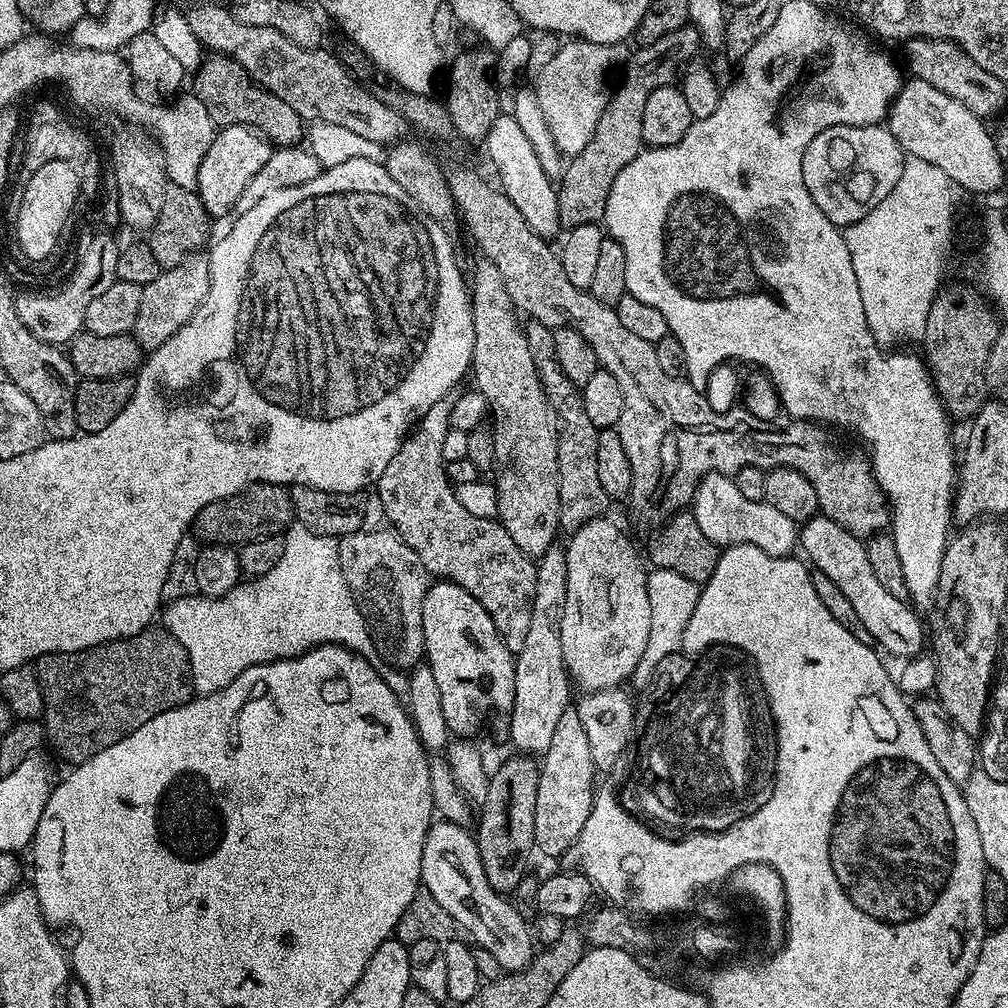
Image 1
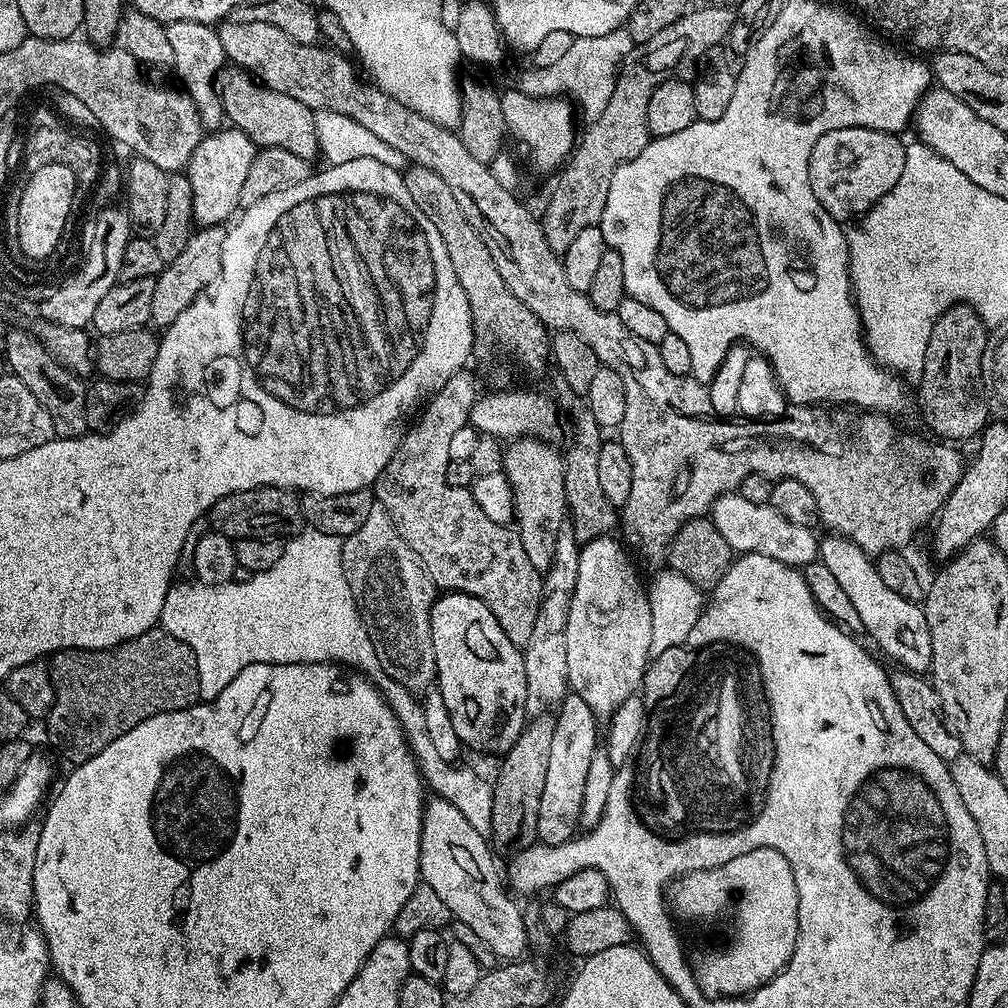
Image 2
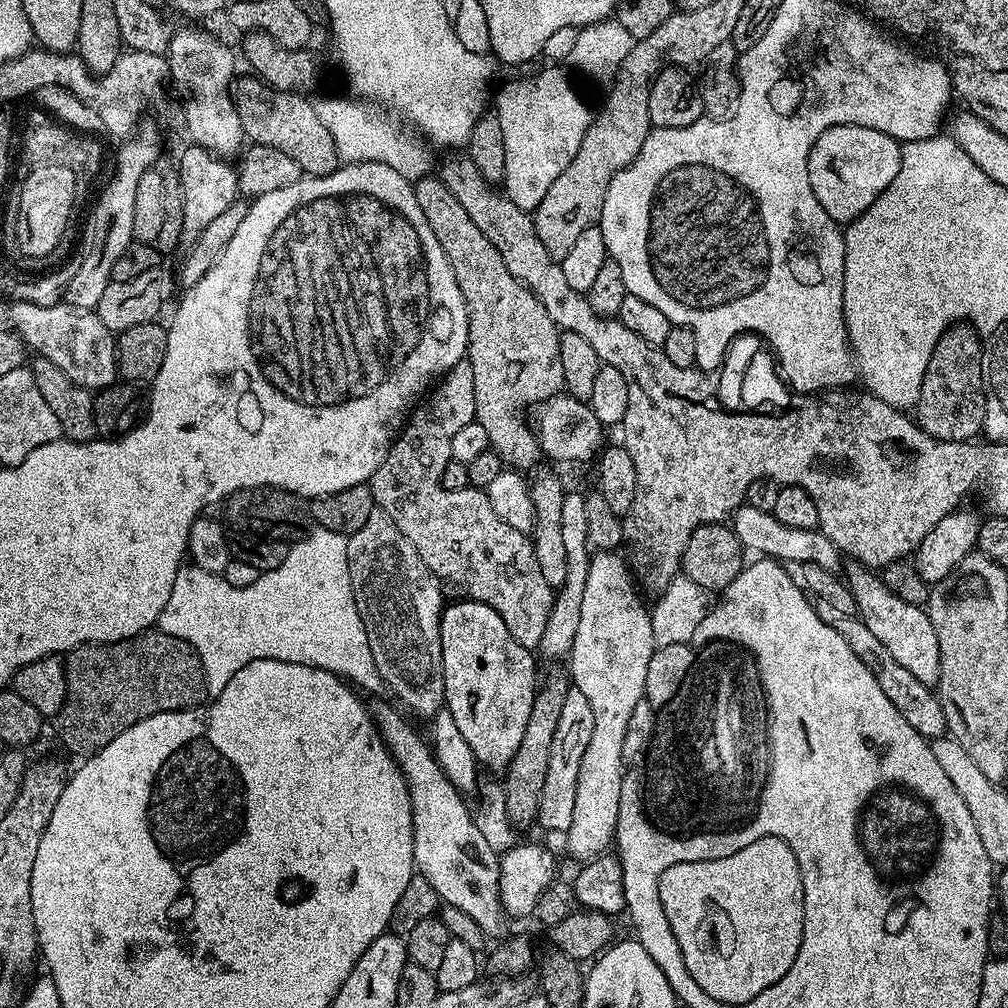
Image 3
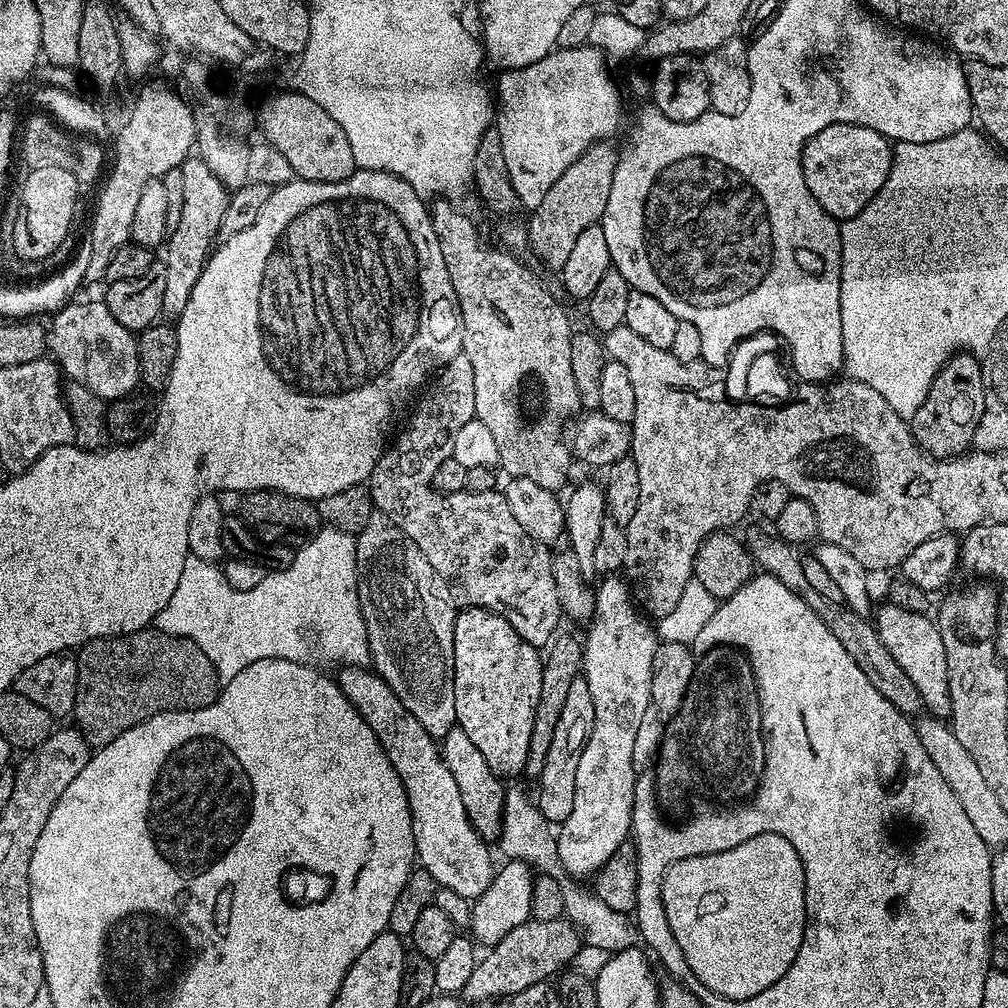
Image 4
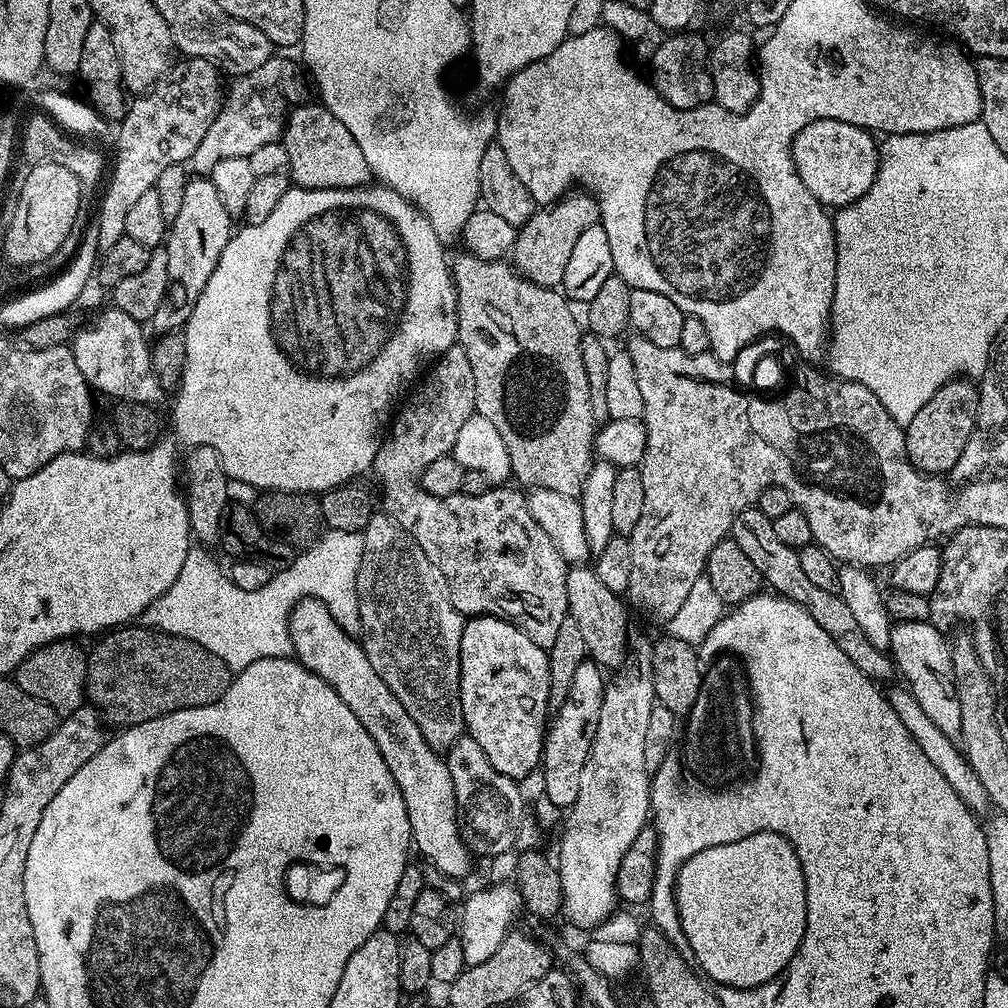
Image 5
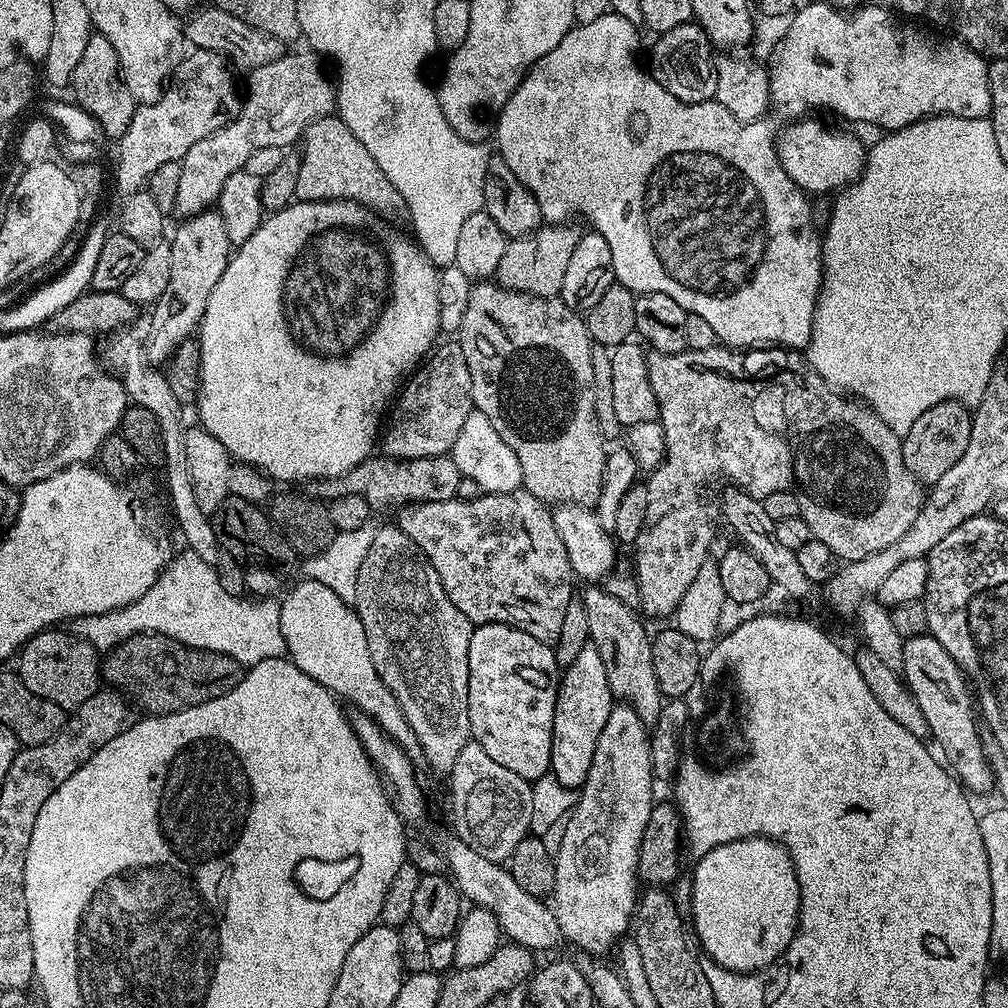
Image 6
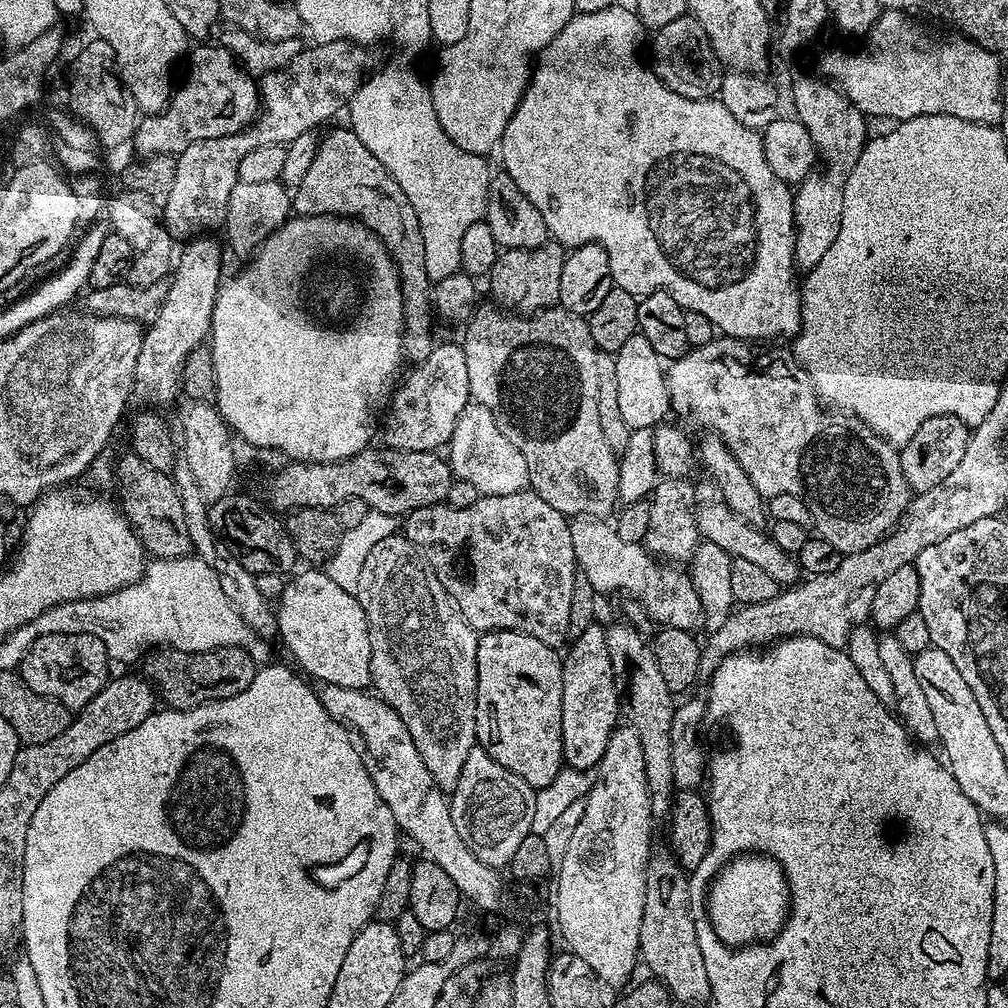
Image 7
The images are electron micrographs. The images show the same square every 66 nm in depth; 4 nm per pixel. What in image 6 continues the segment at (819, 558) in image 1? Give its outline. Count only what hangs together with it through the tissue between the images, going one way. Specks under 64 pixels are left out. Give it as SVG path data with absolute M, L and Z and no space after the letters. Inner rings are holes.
M927 634L907 637L904 641L902 680L929 724L931 739L940 743L945 756L943 759L950 765L956 779L969 793L991 793L994 788L993 776L984 754L982 736L976 733L978 716L974 711L974 696L969 681L954 658L946 654L942 642Z

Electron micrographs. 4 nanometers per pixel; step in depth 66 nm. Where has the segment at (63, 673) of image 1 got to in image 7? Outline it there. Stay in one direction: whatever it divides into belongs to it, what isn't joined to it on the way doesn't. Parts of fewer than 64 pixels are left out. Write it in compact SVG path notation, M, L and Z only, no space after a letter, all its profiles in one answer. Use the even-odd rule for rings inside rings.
M157 647L143 657L143 675L154 682L158 696L172 708L195 708L209 700L234 698L254 682L257 661L244 648L211 648L205 652L178 652L175 648Z

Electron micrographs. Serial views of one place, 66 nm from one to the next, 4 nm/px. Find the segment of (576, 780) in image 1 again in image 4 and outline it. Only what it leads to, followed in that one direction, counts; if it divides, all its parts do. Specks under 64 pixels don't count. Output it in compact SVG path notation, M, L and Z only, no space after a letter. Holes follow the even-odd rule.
M578 675L570 685L566 706L562 706L562 718L558 718L558 726L554 726L554 742L550 742L546 762L538 777L540 789L537 790L536 796L534 795L536 807L553 825L559 826L566 818L570 818L570 810L574 806L574 781L578 775L578 758L586 746L593 726L594 698L591 697L590 686L585 682L583 675Z

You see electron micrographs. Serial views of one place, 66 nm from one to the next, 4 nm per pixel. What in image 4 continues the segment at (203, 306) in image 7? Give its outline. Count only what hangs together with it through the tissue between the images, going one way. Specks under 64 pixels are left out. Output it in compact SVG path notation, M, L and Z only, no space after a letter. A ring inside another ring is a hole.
M189 158L180 165L180 169L182 218L178 218L178 226L169 231L162 256L162 262L166 266L166 290L162 294L162 306L163 315L172 316L168 318L179 318L182 310L186 310L186 302L190 302L190 294L194 294L194 286L198 286L198 278L220 236L220 223L226 214L230 195L229 189L224 188L222 182L218 182L214 170L210 170L204 160Z

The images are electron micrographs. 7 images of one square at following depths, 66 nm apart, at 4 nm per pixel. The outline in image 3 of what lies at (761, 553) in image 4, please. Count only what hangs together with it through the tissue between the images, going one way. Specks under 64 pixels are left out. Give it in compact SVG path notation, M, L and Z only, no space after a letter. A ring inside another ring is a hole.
M816 600L815 606L818 618L822 618L822 622L826 622L826 626L838 630L838 634L842 634L842 638L846 641L846 646L850 646L850 650L854 650L854 654L858 654L858 658L862 658L866 670L870 670L870 674L874 674L878 686L882 689L882 694L885 694L886 698L889 698L890 702L897 707L902 718L905 718L906 722L914 727L914 730L918 730L920 736L925 739L933 740L943 737L947 731L946 720L937 693L929 685L918 682L918 678L914 678L914 674L910 674L910 670L903 668L891 656L890 650L886 650L886 646L882 646L882 642L878 642L878 638L870 631L870 626L866 626L866 622L861 620L859 615L841 614L839 610L821 600Z

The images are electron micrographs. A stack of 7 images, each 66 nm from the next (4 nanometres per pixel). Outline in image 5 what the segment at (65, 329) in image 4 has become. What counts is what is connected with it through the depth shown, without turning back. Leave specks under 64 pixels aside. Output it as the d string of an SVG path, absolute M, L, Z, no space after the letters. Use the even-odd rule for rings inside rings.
M108 306L105 312L96 316L89 328L81 327L73 335L70 347L75 356L78 370L84 375L84 381L97 393L116 395L117 401L133 400L153 406L166 396L166 390L158 382L152 369L152 349L150 340L144 337L141 321L130 318L122 310Z

